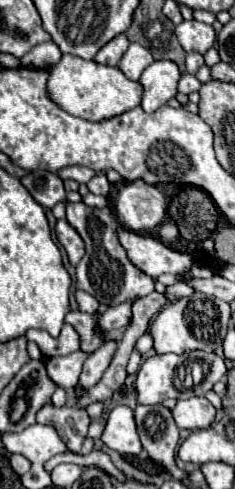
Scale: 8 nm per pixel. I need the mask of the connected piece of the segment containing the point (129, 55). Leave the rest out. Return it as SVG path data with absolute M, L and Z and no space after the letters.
M131 43L129 49L125 51L121 63L119 63L119 69L125 73L127 79L137 81L137 79L141 77L143 69L149 67L151 63L153 63L151 53L149 53L145 47L141 47L139 43Z

